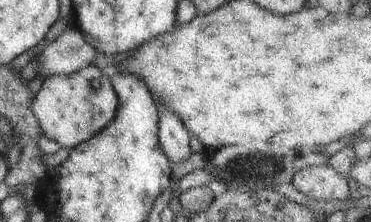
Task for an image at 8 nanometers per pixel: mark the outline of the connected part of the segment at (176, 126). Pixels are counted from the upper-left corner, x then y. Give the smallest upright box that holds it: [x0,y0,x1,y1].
[157,105,193,163]

